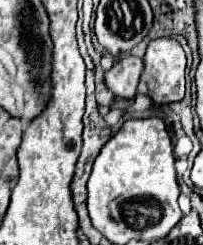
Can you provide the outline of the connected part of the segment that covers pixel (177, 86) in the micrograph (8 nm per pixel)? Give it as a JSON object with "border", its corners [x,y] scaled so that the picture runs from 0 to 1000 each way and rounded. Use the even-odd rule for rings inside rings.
{"border":[[[778,155],[729,180],[709,294],[680,384],[749,400],[768,433],[887,416],[906,400],[916,220],[857,155]]]}

